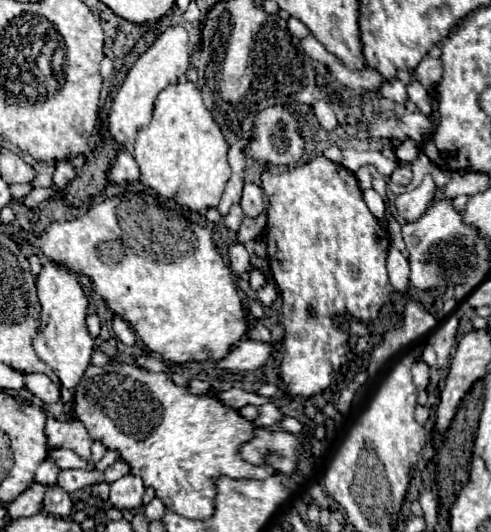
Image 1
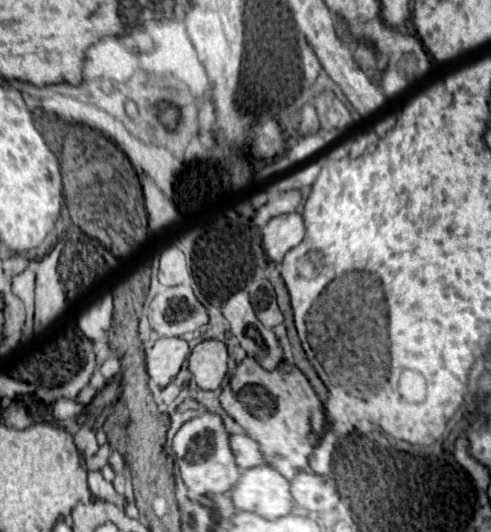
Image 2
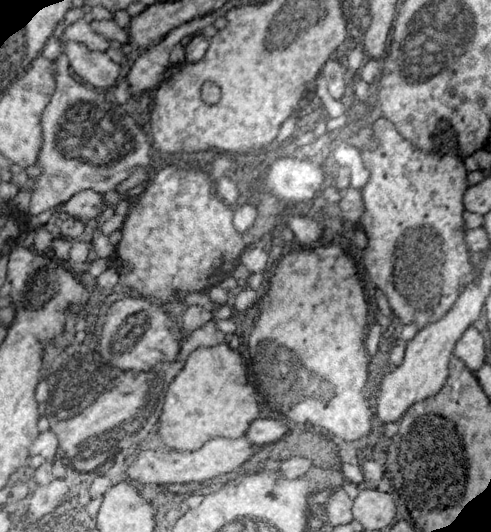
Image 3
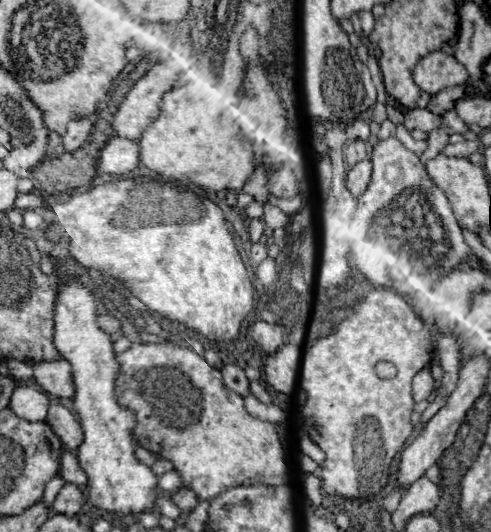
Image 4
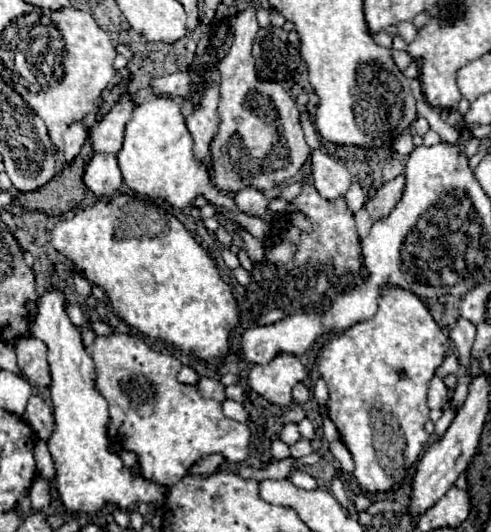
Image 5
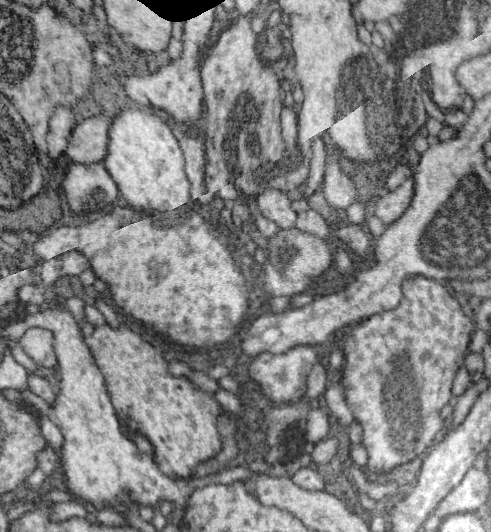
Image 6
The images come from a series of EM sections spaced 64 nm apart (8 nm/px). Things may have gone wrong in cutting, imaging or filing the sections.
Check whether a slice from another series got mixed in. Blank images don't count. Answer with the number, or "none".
2

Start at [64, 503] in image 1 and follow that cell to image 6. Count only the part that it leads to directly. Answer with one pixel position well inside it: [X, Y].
[48, 460]

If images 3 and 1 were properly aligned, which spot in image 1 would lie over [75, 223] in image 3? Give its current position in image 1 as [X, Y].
[402, 185]

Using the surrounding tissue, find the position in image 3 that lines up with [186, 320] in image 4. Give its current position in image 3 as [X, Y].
[356, 282]

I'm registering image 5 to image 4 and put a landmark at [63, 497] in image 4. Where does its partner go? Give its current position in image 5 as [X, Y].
[41, 494]

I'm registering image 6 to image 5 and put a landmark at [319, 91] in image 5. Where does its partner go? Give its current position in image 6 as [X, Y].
[307, 91]

